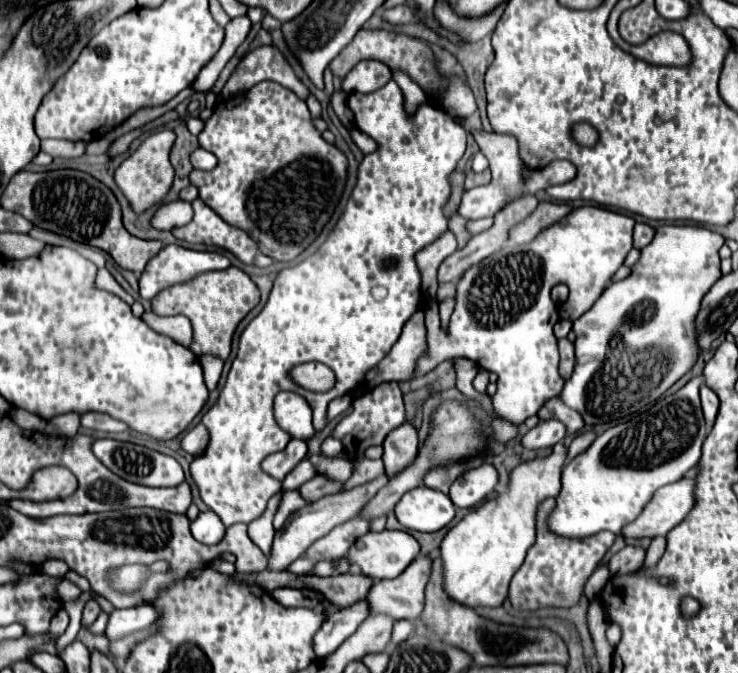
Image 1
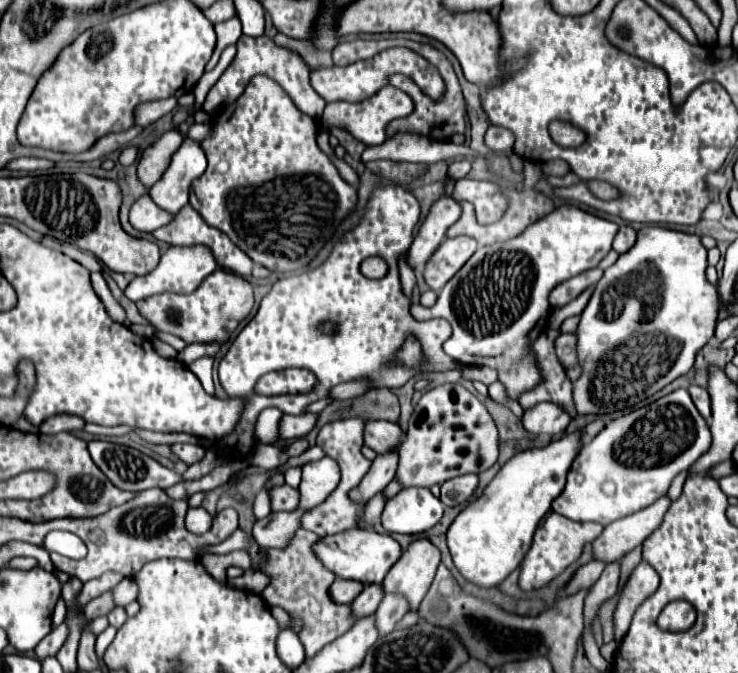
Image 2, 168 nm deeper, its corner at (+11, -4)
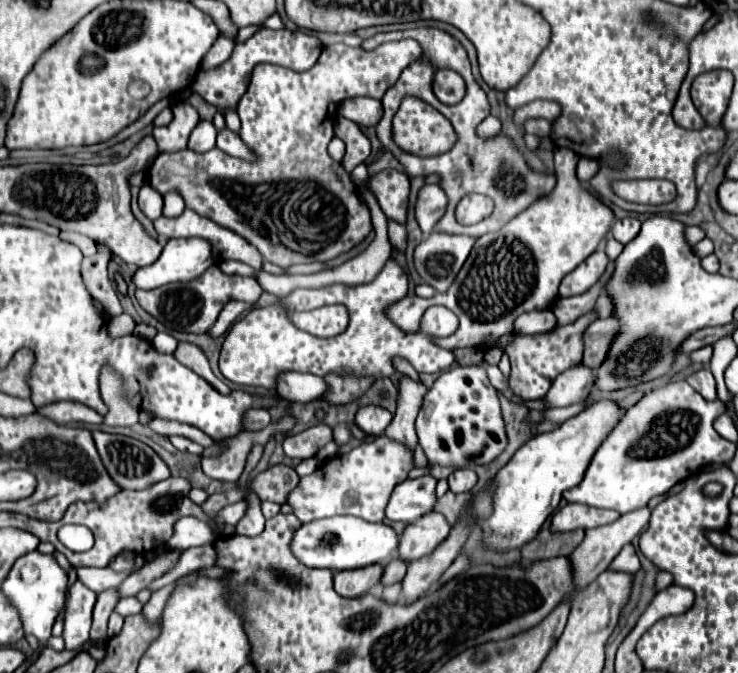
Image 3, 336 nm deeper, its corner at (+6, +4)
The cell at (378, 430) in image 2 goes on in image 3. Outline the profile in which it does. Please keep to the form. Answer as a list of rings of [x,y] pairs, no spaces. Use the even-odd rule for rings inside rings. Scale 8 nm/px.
[[[367,404],[367,406],[361,406],[357,410],[357,416],[355,416],[355,424],[365,432],[365,434],[373,434],[373,436],[381,436],[385,432],[385,428],[389,426],[389,422],[393,420],[391,412],[387,412],[385,408],[381,406],[375,406],[375,404]]]

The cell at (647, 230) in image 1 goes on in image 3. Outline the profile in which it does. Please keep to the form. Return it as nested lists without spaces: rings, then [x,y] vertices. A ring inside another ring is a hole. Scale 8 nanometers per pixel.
[[[623,218],[623,220],[617,220],[613,224],[611,234],[621,244],[627,244],[627,242],[631,242],[639,234],[639,228],[641,228],[641,222],[637,218]]]

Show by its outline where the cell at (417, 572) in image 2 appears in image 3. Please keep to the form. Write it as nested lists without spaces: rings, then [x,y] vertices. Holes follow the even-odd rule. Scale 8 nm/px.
[[[429,512],[429,516],[421,516],[413,524],[407,524],[399,538],[399,556],[405,562],[423,558],[431,554],[449,534],[451,526],[439,512]]]

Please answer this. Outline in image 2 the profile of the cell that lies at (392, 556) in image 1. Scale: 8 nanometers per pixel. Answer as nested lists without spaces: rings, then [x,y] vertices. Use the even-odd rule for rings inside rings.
[[[344,530],[340,534],[334,536],[326,536],[322,538],[316,546],[314,546],[316,556],[322,560],[322,564],[332,570],[338,578],[348,578],[348,580],[358,580],[364,586],[368,584],[382,584],[384,576],[388,574],[388,570],[398,562],[398,558],[402,556],[402,548],[400,544],[388,536],[388,534],[378,534],[374,530]]]

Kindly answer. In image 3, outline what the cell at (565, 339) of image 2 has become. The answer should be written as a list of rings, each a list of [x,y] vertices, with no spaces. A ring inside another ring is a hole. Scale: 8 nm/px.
[[[613,316],[605,320],[595,320],[585,332],[583,364],[589,368],[599,368],[605,362],[605,352],[609,350],[609,344],[613,344],[613,336],[617,336],[617,320],[613,320]]]

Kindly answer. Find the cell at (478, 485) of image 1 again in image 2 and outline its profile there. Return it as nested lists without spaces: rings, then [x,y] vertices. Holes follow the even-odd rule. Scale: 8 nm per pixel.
[[[464,474],[464,476],[452,478],[442,484],[440,500],[444,506],[460,506],[474,494],[476,486],[478,486],[476,474]]]

